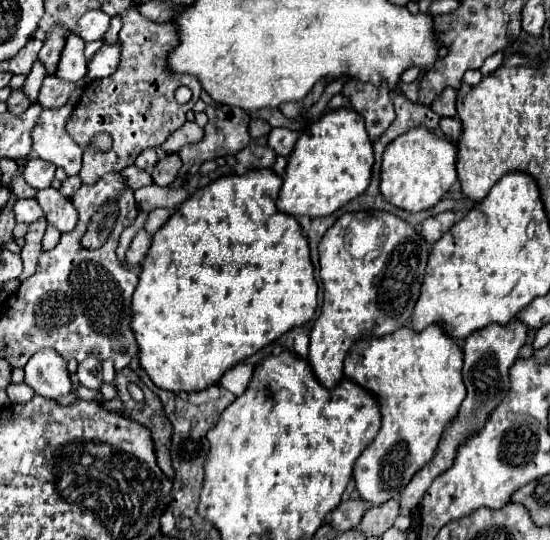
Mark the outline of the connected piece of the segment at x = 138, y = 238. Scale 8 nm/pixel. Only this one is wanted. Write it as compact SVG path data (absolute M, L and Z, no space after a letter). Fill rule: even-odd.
M138 230L136 236L130 242L130 248L126 250L128 264L140 264L150 248L150 234L146 230Z

